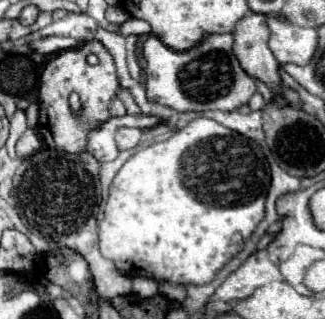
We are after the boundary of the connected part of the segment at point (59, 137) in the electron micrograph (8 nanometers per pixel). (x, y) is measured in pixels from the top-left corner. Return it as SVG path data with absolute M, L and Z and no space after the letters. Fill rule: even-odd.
M81 42L75 48L63 50L57 56L53 56L43 74L41 74L41 88L39 88L39 124L37 124L37 134L41 140L49 146L51 142L55 144L57 150L69 152L69 154L79 154L85 152L87 140L89 140L89 130L97 130L101 122L109 120L109 102L117 96L119 90L119 80L115 72L115 62L107 48L99 42ZM87 54L95 54L99 58L97 66L89 66L85 62ZM77 92L81 102L83 102L83 112L79 118L75 118L69 110L69 94Z

